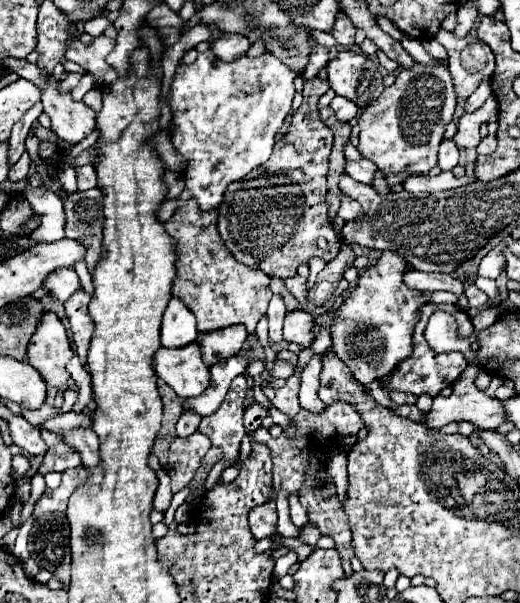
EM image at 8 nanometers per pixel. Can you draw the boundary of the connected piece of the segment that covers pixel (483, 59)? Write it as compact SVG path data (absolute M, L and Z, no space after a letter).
M446 30L436 34L436 40L448 50L448 70L452 74L458 98L468 98L482 80L490 80L494 72L494 54L488 44L476 36L456 38Z

